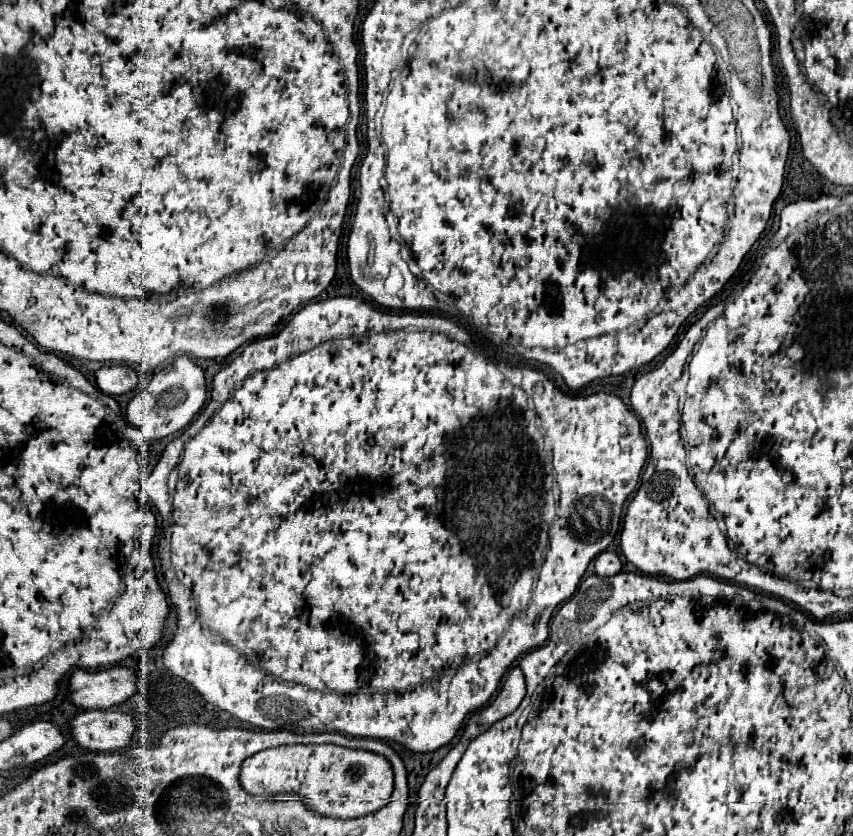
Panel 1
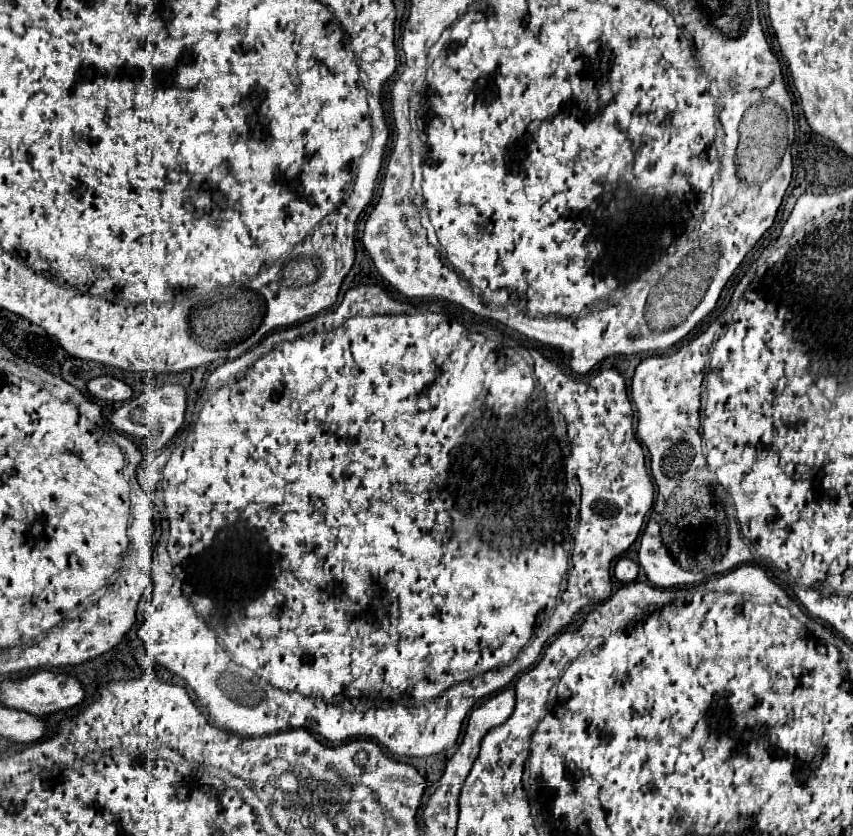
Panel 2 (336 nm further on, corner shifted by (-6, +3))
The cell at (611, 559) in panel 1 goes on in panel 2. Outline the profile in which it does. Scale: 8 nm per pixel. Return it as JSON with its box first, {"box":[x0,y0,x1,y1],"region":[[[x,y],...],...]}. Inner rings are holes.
{"box":[614,557,638,583],"region":[[[620,557],[614,565],[614,577],[622,583],[632,583],[638,577],[638,565],[628,557]]]}

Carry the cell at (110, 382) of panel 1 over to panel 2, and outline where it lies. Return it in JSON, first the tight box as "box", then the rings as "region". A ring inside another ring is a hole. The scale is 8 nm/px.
{"box":[88,375,132,401],"region":[[[102,375],[88,381],[88,391],[92,397],[102,401],[128,401],[132,397],[132,389],[114,377]]]}

